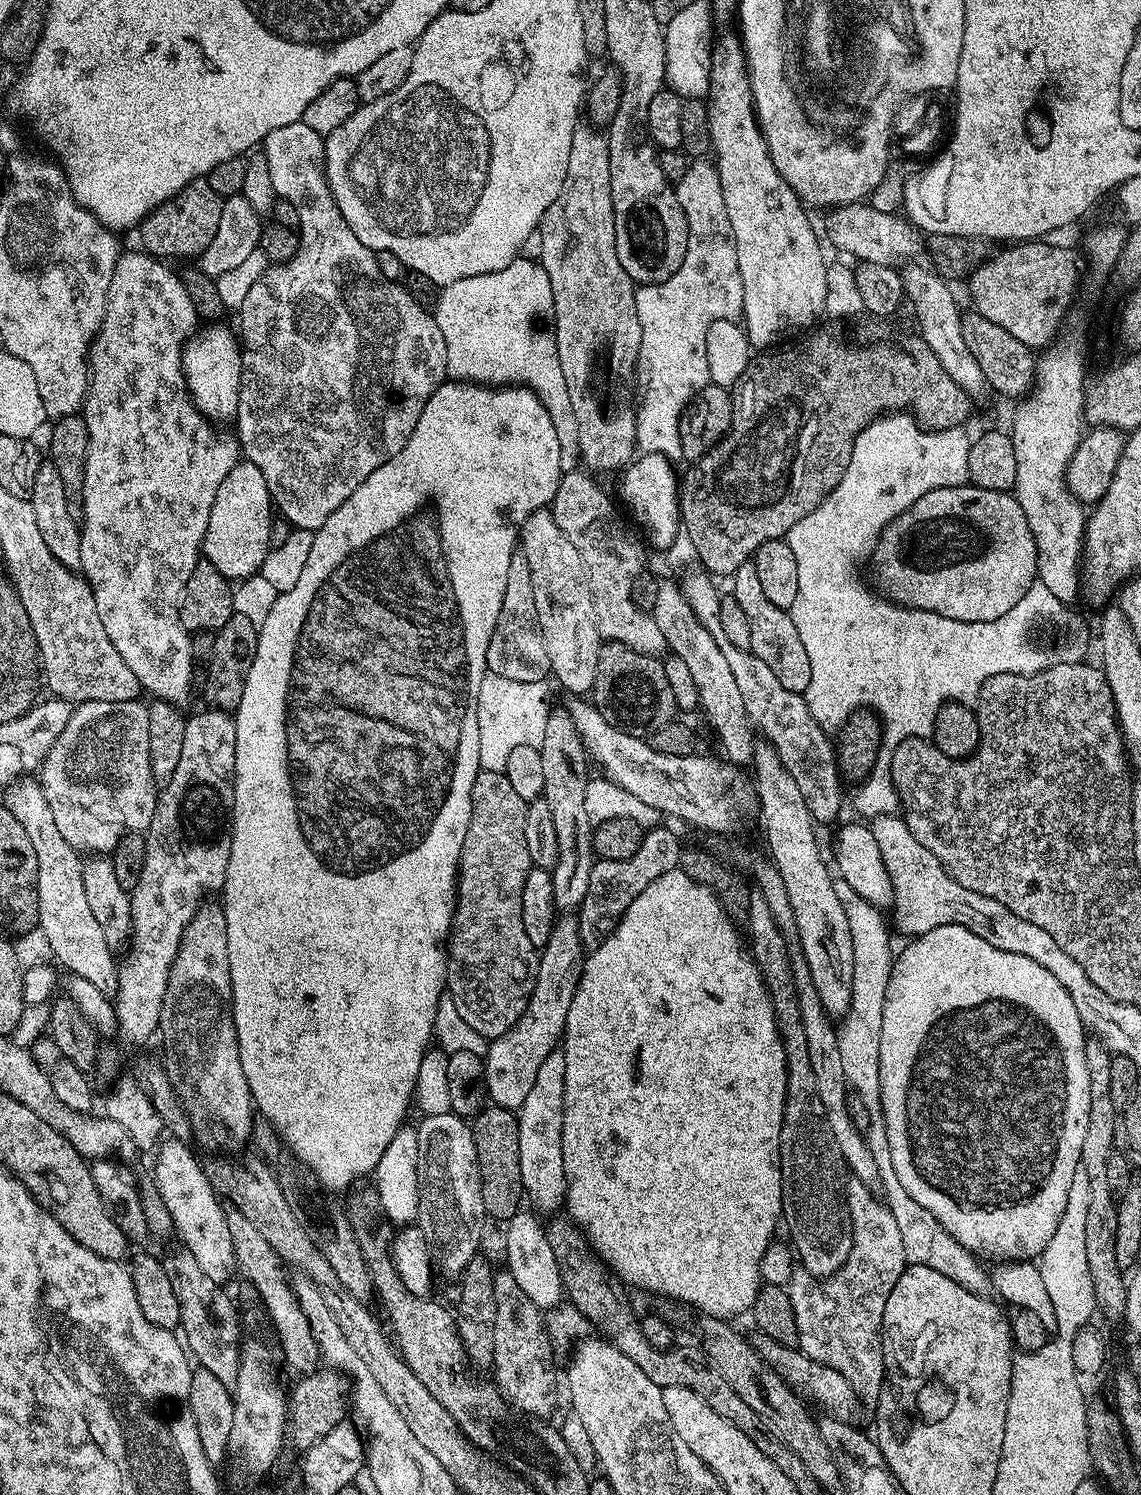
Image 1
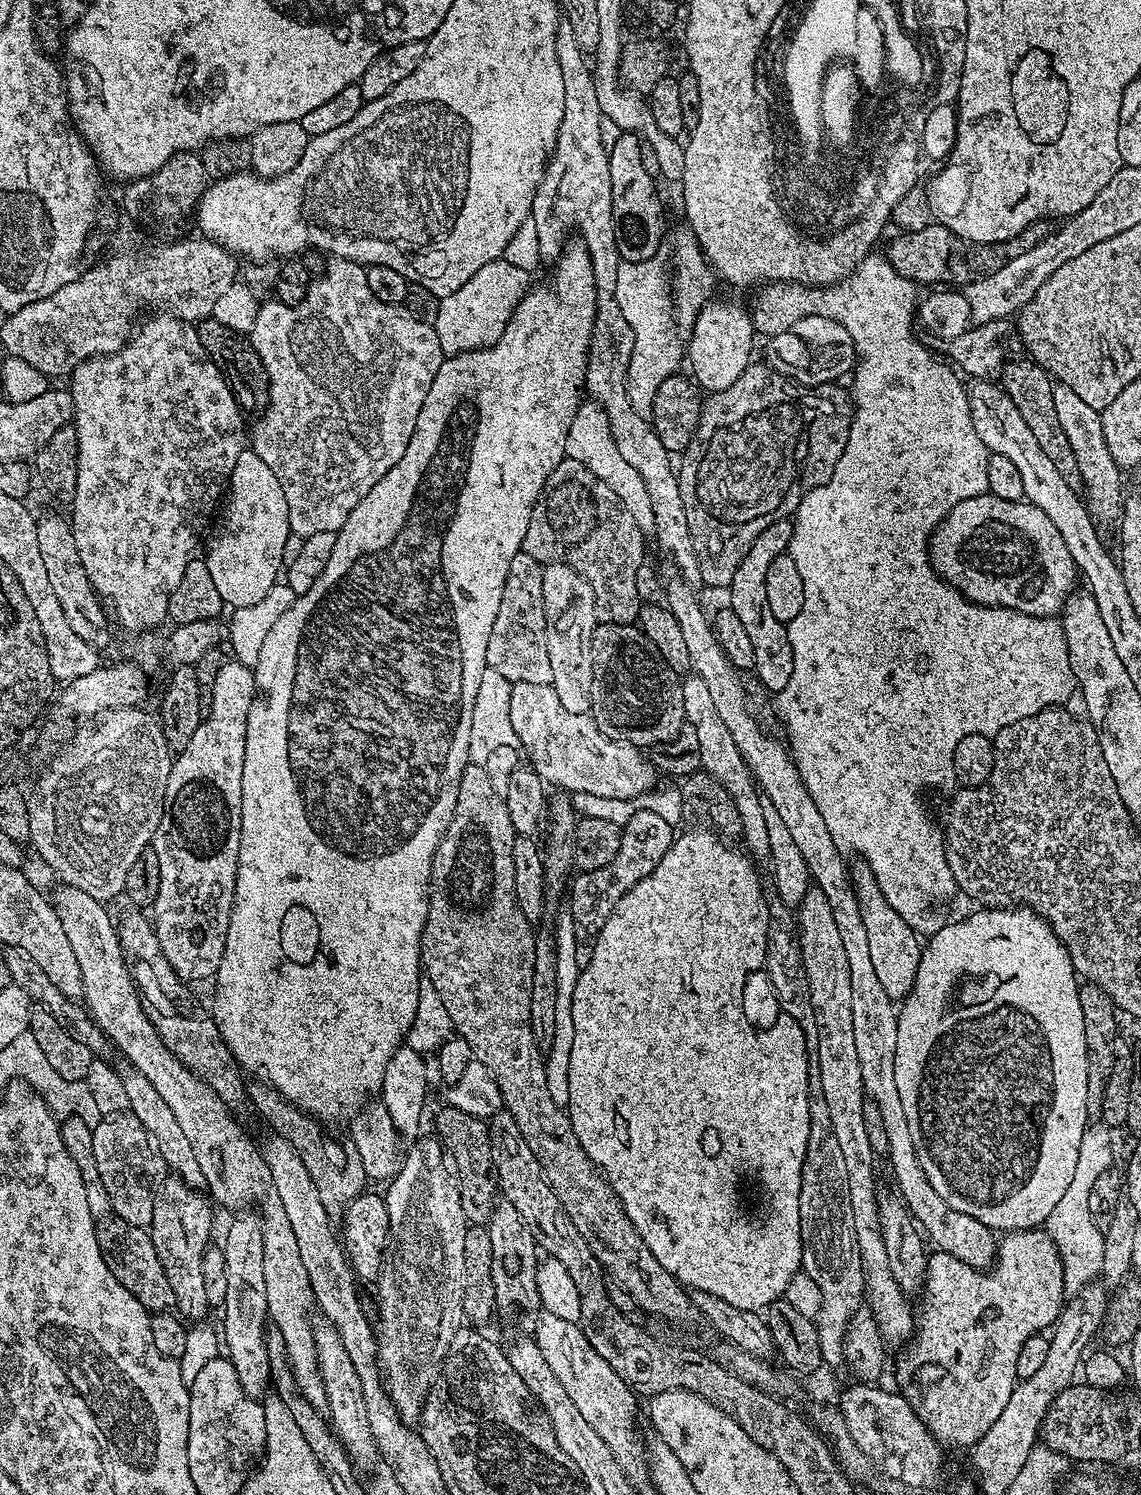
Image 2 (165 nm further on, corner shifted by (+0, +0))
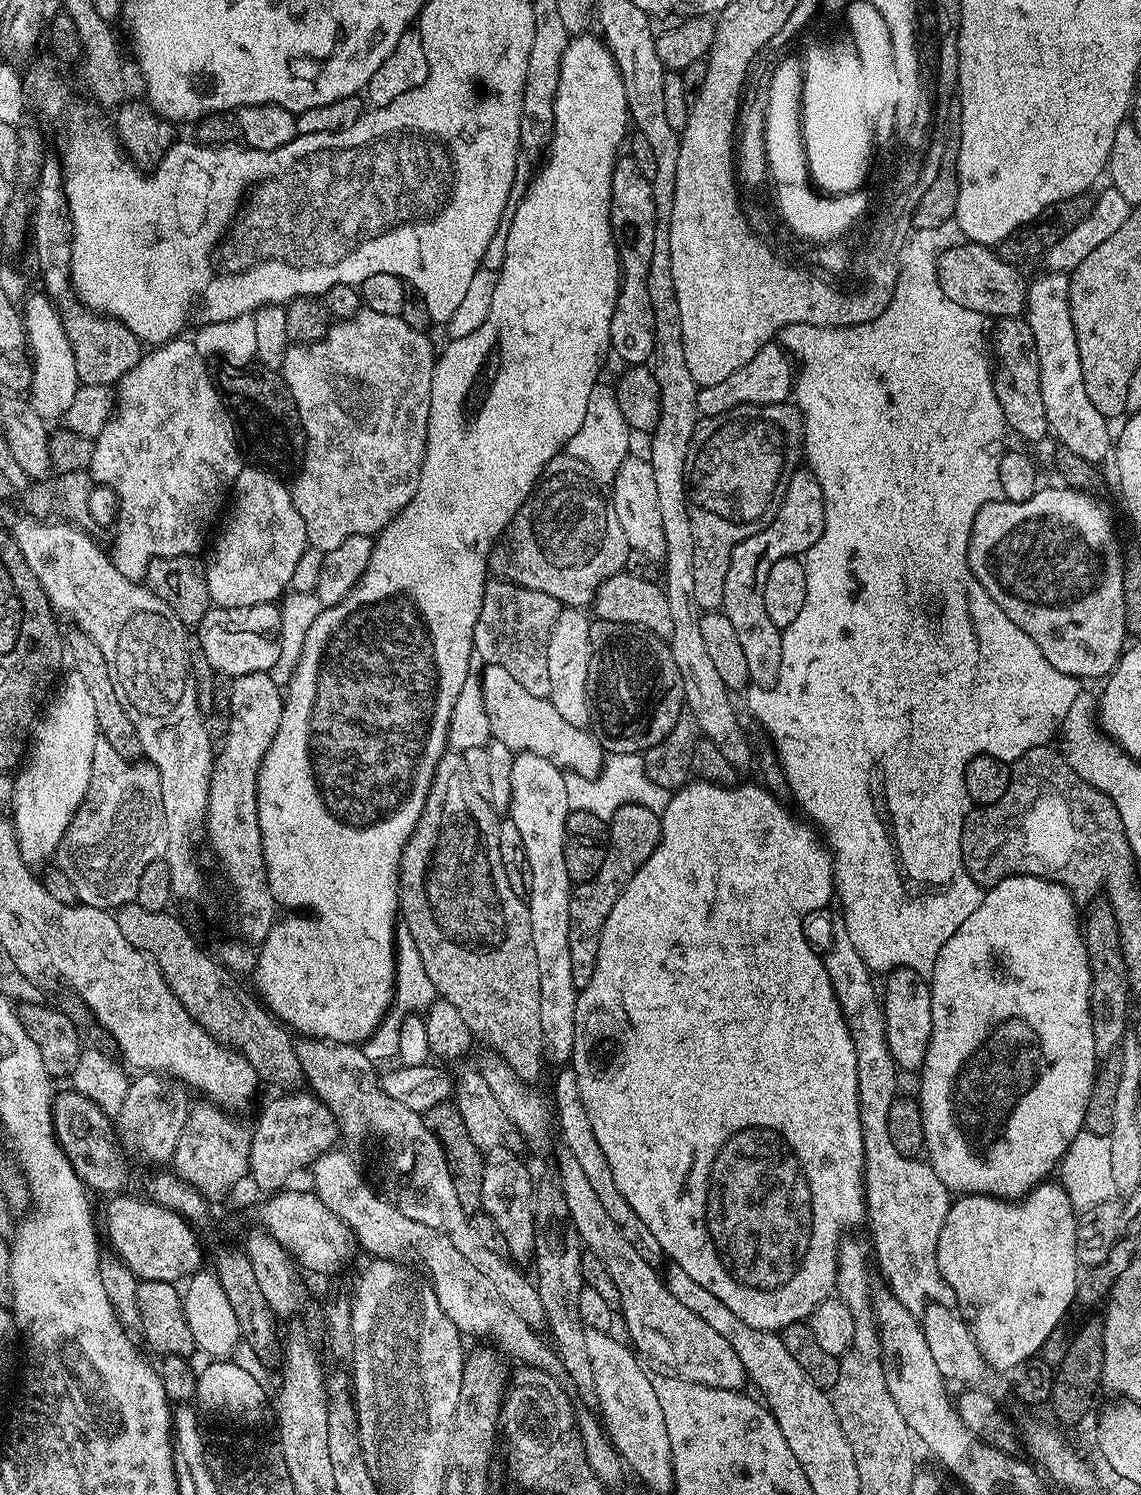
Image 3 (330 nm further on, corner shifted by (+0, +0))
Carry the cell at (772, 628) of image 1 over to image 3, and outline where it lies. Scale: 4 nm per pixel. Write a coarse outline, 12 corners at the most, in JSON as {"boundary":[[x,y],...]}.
{"boundary":[[797,467],[778,514],[734,546],[723,611],[750,681],[772,688],[782,629],[766,574],[808,552],[826,522],[818,478]]}

